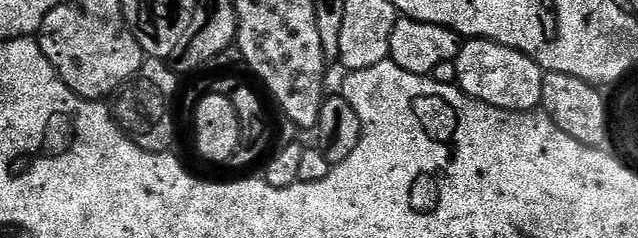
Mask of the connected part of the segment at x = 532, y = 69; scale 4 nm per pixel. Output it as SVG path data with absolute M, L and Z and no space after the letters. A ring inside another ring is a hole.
M474 38L461 45L456 63L456 85L474 100L499 110L532 112L542 103L545 71L530 56L489 38Z

